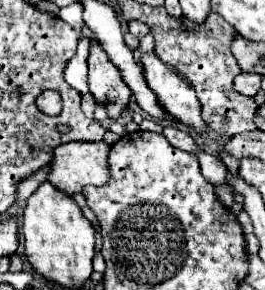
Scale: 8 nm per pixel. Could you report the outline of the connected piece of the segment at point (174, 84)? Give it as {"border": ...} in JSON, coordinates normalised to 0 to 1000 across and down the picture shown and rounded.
{"border":[[[581,183],[536,197],[536,231],[551,286],[581,314],[604,369],[657,417],[732,445],[740,459],[770,459],[777,424],[755,403],[755,355],[702,266],[611,217]]]}

